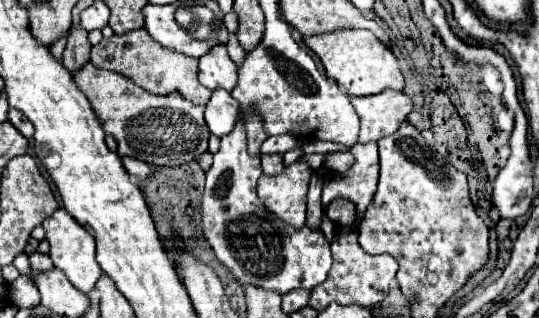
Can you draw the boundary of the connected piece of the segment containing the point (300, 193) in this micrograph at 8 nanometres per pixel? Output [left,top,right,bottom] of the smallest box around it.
[258,161,312,227]

